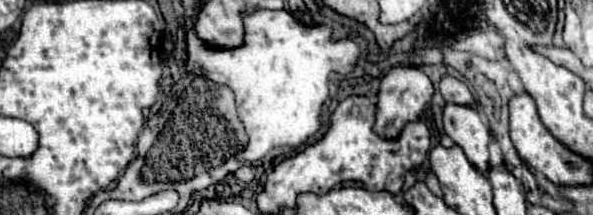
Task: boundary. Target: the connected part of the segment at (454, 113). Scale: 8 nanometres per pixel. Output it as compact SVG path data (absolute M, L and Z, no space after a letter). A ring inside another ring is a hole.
M447 104L443 110L443 126L447 136L463 148L467 160L487 174L489 164L489 128L483 122L477 108L463 108L457 104Z

